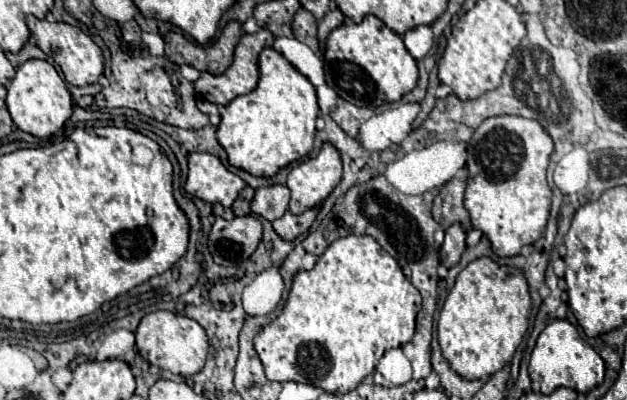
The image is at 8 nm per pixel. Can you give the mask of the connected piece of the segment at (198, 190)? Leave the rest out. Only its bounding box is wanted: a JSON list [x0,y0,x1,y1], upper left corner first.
[186,153,246,207]

